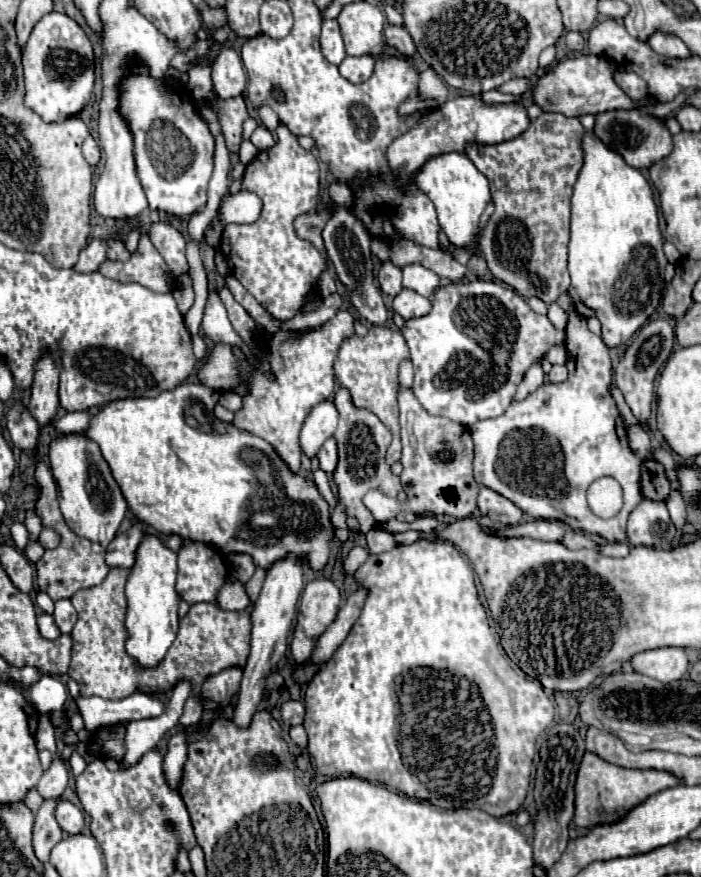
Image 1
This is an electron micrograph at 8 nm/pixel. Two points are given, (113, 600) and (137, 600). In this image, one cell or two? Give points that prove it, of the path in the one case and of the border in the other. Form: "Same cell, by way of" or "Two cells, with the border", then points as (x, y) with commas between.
Two cells, with the border (131, 569), (131, 574), (125, 587), (127, 598), (124, 622), (127, 634), (125, 649), (128, 655)

